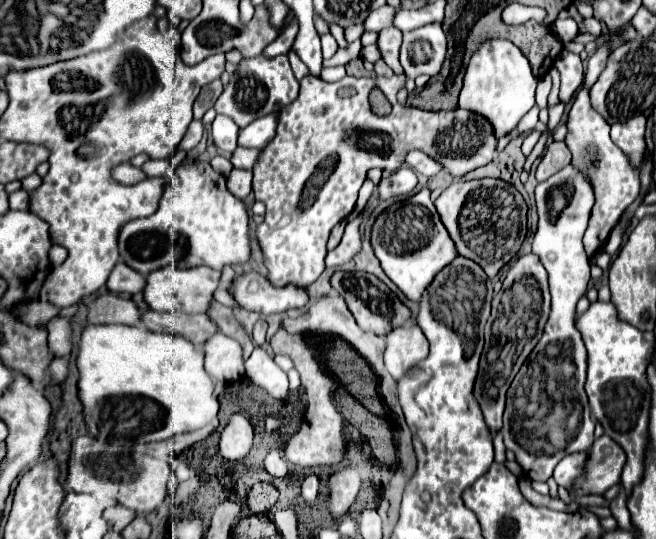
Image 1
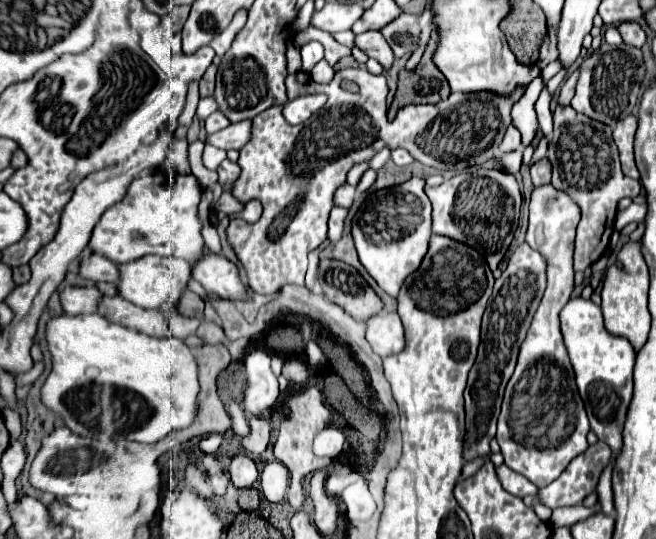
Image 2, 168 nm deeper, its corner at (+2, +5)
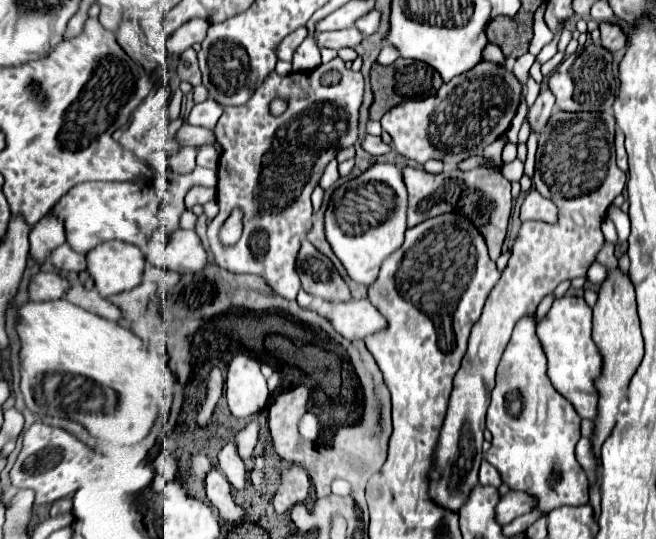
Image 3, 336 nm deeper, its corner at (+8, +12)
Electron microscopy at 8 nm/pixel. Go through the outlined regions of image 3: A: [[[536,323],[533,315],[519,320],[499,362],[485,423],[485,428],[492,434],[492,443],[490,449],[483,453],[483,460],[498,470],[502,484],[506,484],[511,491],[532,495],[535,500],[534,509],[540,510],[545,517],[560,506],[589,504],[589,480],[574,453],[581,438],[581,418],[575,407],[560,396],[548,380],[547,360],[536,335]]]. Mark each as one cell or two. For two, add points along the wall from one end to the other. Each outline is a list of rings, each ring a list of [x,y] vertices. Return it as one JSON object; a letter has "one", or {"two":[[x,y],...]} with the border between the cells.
{"A":"one"}

